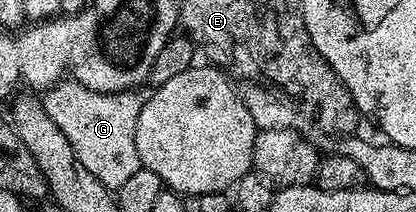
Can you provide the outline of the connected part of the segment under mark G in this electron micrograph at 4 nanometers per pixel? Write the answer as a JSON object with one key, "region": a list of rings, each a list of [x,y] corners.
{"region":[[[64,78],[43,93],[41,102],[46,114],[62,129],[78,160],[104,186],[116,190],[141,169],[134,134],[146,98],[147,95],[137,89],[124,90],[122,93],[100,93],[78,81]]]}

